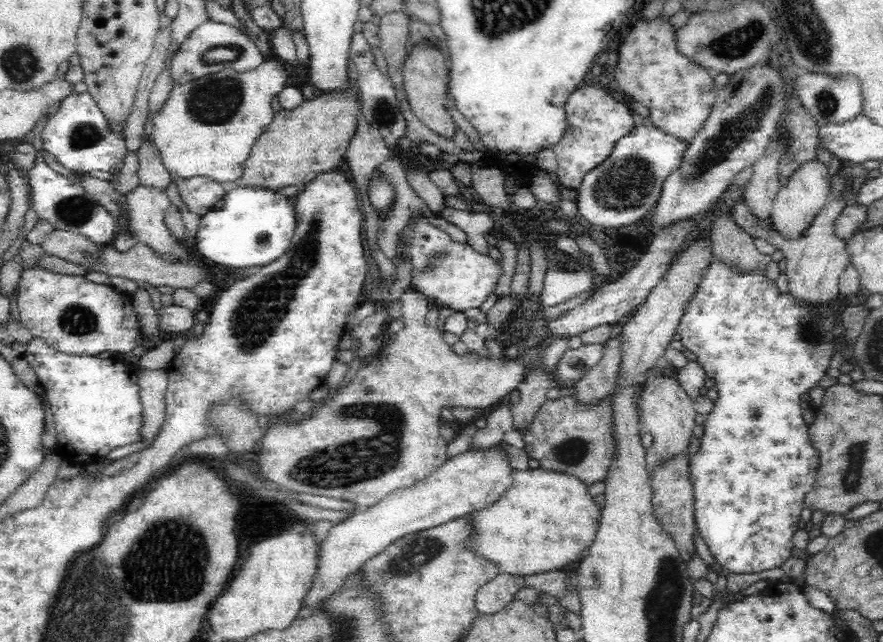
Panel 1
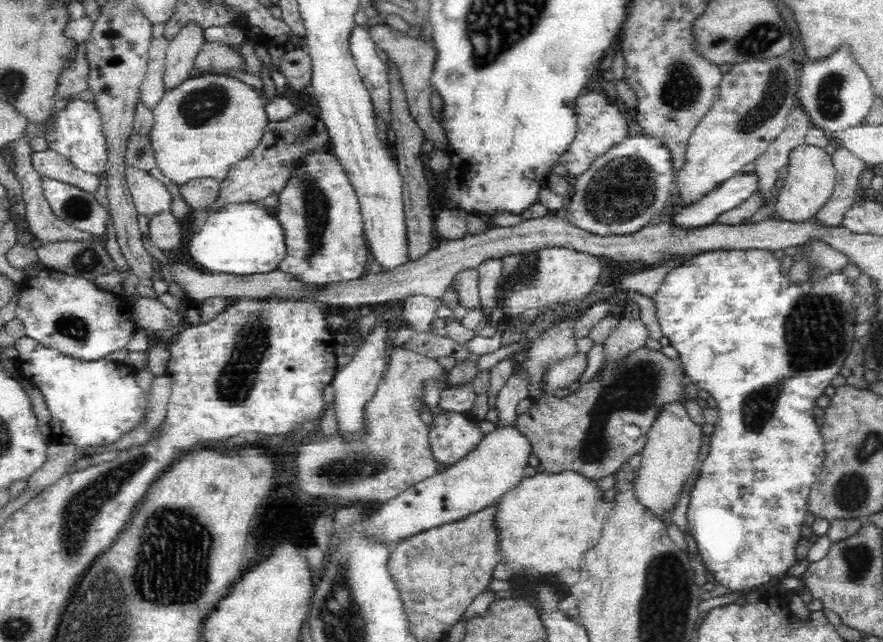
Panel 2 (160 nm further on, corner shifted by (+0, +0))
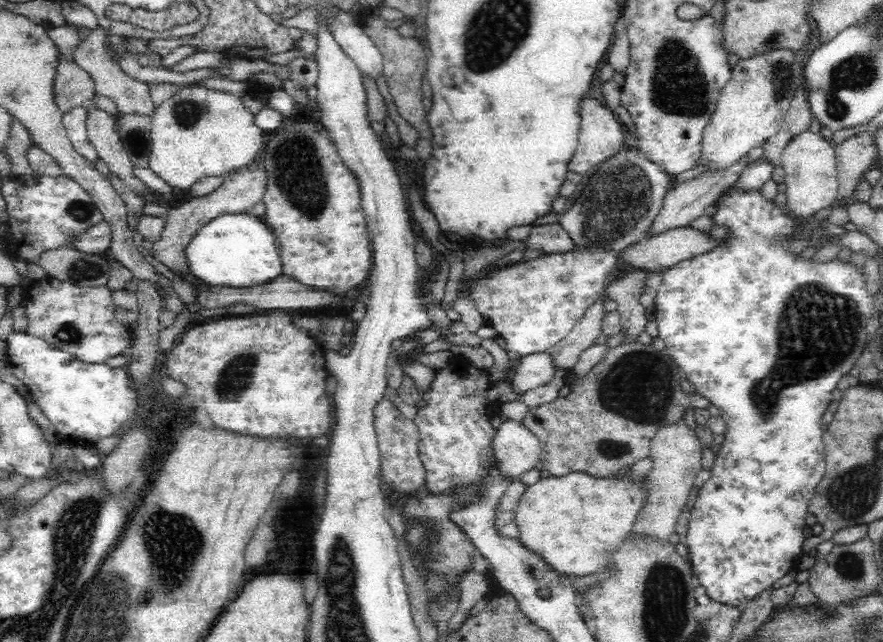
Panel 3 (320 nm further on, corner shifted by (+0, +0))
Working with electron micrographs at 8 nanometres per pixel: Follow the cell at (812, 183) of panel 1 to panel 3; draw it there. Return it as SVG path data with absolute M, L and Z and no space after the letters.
M810 130L802 132L786 146L780 164L786 173L786 208L794 218L806 220L819 210L832 207L838 197L835 148L823 136Z

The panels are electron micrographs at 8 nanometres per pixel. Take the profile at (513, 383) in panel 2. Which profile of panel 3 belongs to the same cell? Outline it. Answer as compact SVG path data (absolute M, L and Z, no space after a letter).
M534 353L520 358L510 380L513 389L524 393L537 386L548 384L558 370L552 357L547 353Z

